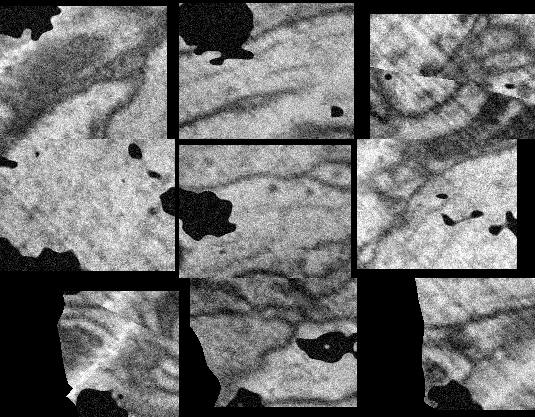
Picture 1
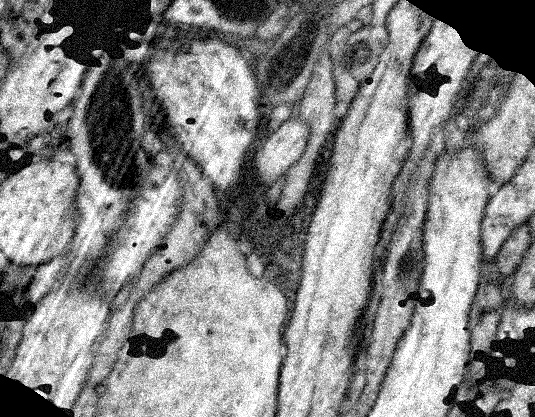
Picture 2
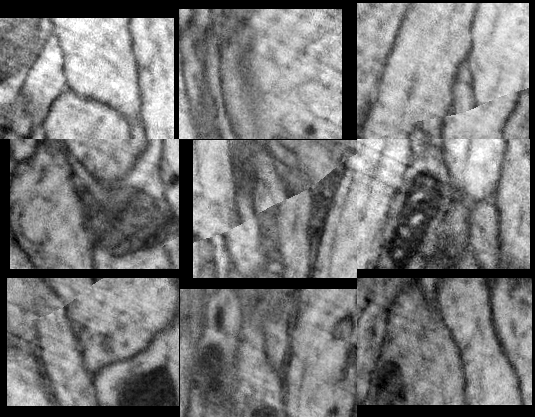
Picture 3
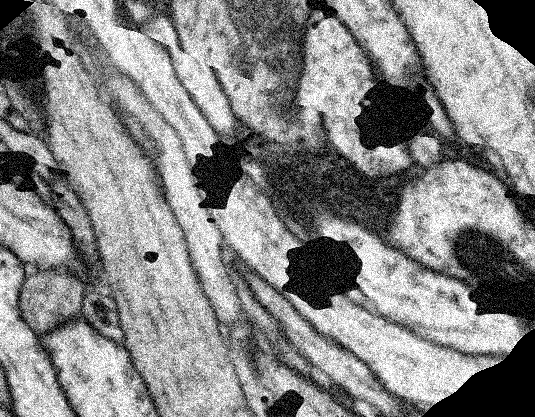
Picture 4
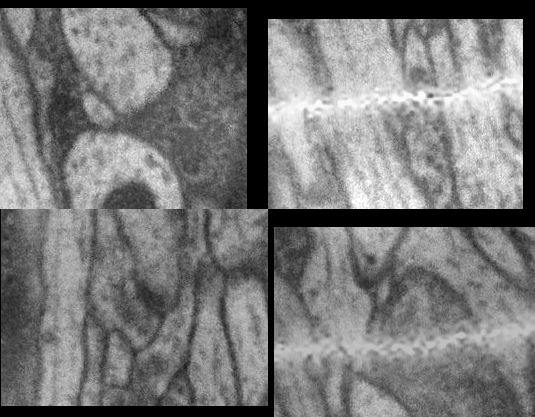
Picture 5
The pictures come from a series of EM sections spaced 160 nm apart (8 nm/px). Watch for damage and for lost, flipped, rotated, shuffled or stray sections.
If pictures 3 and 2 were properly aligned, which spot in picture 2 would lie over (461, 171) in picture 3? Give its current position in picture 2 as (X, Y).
(426, 358)

